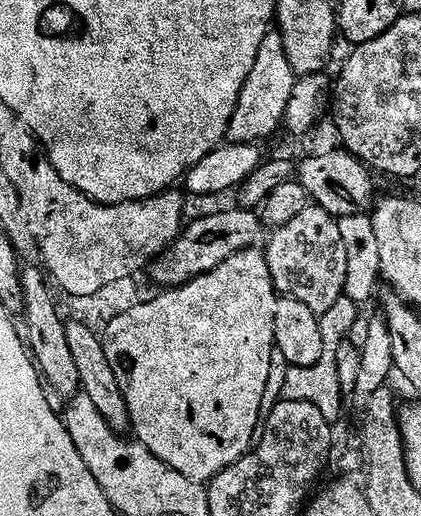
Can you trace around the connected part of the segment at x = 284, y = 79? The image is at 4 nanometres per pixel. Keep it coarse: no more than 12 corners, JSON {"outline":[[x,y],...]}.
{"outline":[[261,46],[228,138],[259,143],[285,121],[298,76]]}

